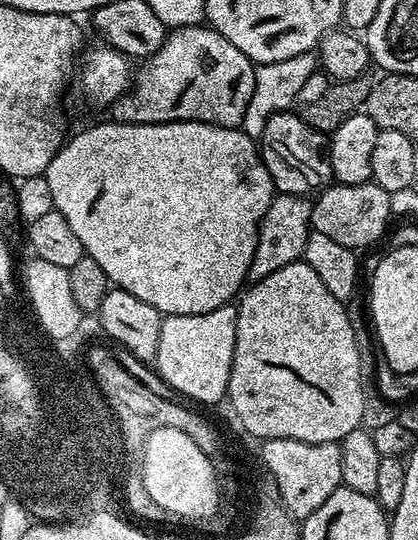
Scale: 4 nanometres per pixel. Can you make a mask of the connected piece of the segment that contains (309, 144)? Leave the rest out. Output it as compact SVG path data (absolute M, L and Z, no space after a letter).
M295 112L271 115L266 120L266 128L258 149L260 157L264 159L264 166L272 177L273 187L279 193L312 196L333 181L325 135L302 121Z

